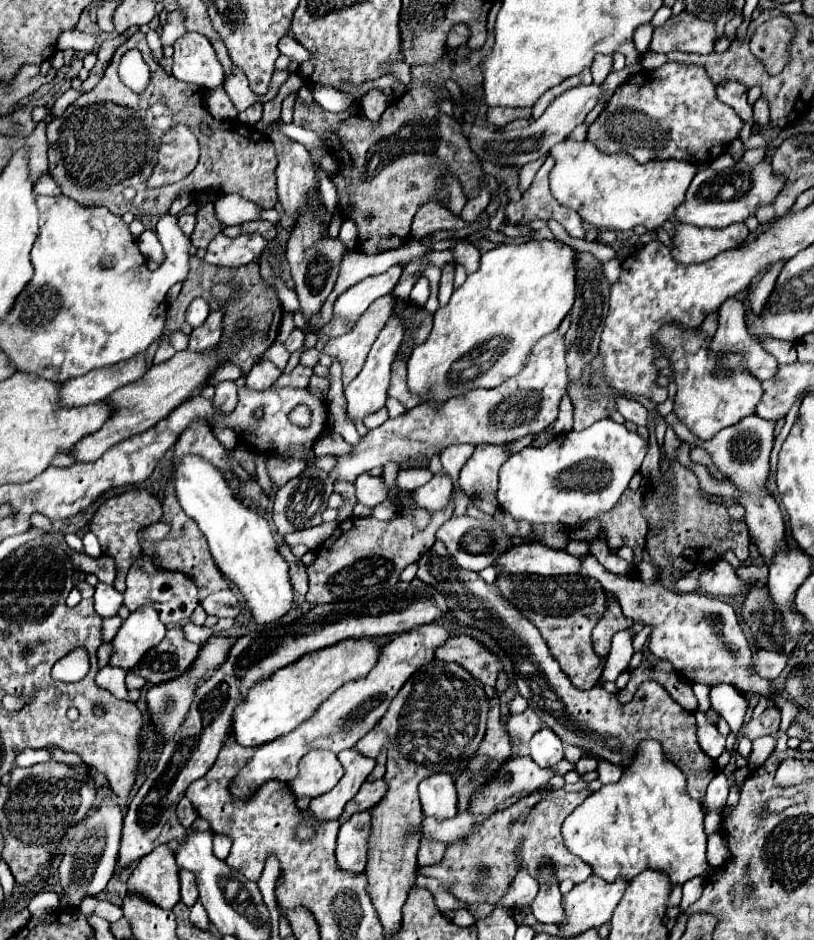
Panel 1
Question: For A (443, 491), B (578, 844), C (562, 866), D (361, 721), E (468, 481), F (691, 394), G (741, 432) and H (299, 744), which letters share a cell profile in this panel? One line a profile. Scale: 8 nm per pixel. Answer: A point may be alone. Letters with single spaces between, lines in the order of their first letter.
A
B
C
D H
E
F
G

